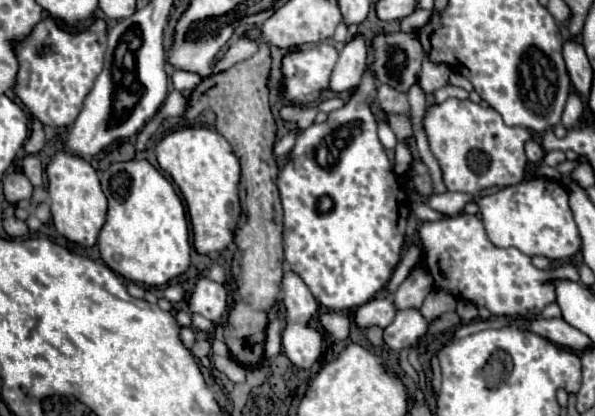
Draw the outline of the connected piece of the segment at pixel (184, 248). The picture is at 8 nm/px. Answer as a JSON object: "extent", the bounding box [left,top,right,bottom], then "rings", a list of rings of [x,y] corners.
{"extent":[97,159,191,287],"rings":[[[147,159],[111,163],[109,169],[101,173],[101,189],[109,201],[109,211],[107,211],[107,221],[99,231],[97,247],[107,267],[123,275],[125,279],[151,287],[165,285],[169,279],[181,275],[189,267],[191,245],[189,245],[189,227],[183,203],[177,197],[173,185]]]}

